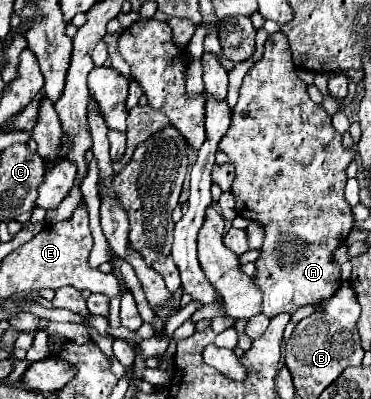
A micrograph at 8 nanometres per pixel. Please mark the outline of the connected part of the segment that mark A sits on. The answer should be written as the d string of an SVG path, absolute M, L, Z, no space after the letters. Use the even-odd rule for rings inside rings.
M271 34L265 42L263 58L245 74L239 102L231 116L231 128L221 138L219 148L235 164L231 194L237 214L265 228L265 244L261 248L261 258L255 262L257 276L253 278L263 292L263 314L269 318L281 312L293 314L301 306L331 298L341 286L333 250L347 240L353 226L351 206L343 198L343 188L347 182L345 170L355 160L355 150L341 144L341 134L331 126L331 116L309 98L307 84L297 76L297 68L291 64L285 34Z

